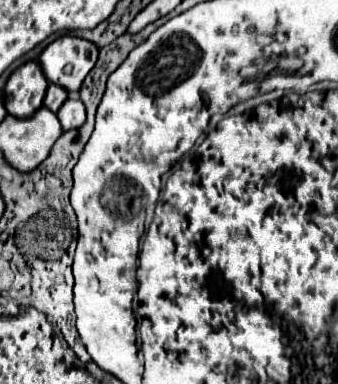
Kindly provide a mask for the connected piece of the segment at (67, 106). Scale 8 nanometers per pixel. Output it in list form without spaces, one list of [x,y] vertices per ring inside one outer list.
[[[70,96],[62,108],[58,110],[58,120],[62,124],[62,130],[72,130],[72,128],[80,128],[86,122],[86,108],[82,104],[80,98]]]

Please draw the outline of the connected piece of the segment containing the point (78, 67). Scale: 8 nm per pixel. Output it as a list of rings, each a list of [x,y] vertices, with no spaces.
[[[62,36],[40,54],[40,68],[48,82],[68,92],[78,92],[88,72],[94,68],[98,48],[82,38]]]

